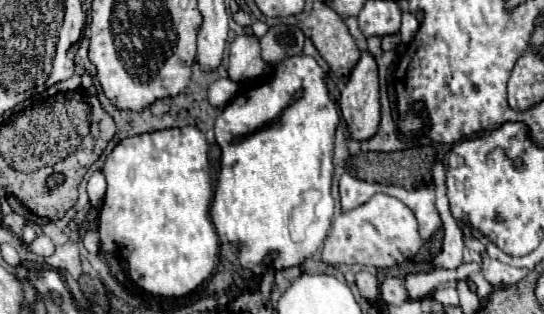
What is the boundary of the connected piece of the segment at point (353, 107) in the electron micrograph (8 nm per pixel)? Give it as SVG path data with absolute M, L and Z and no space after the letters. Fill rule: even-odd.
M368 50L362 52L344 90L340 92L340 112L352 138L366 140L376 134L380 124L378 66Z

